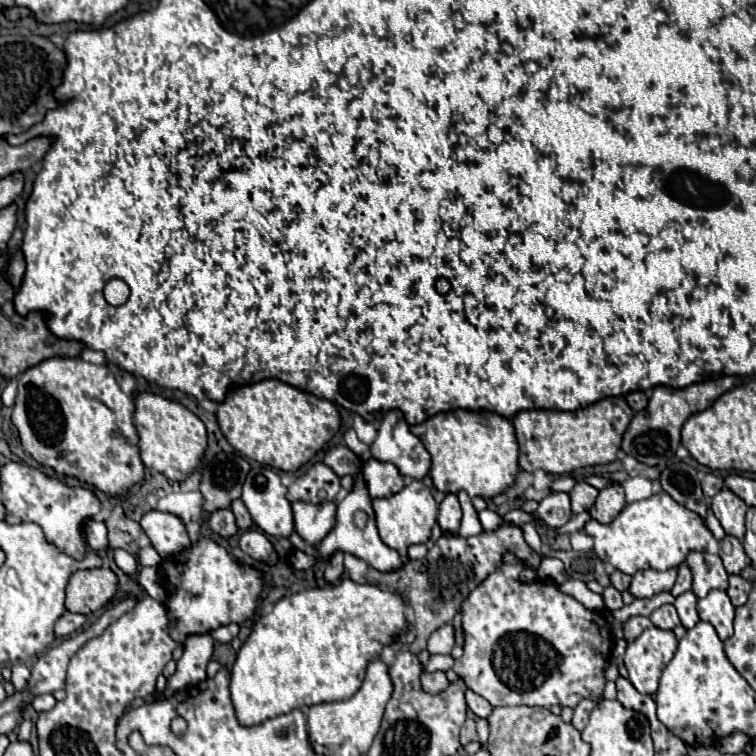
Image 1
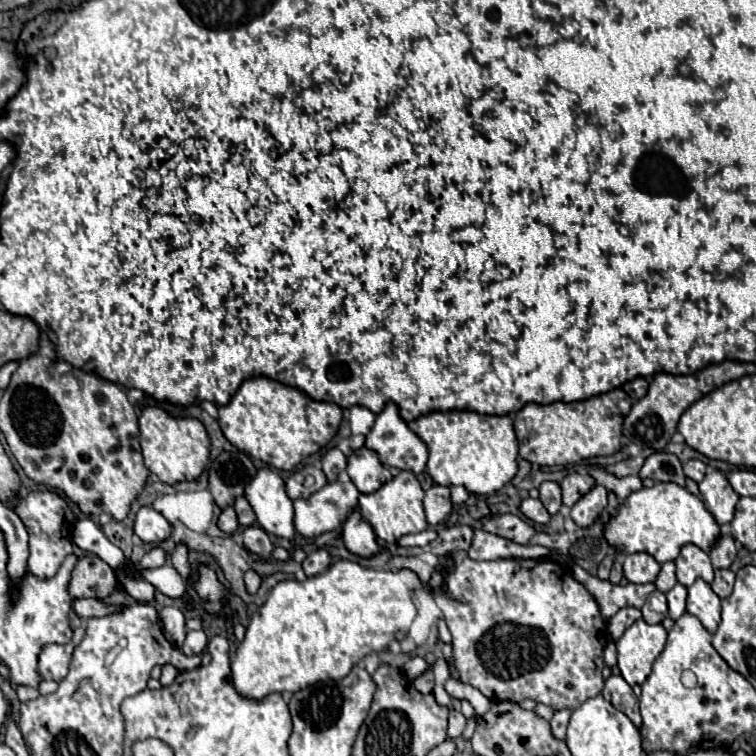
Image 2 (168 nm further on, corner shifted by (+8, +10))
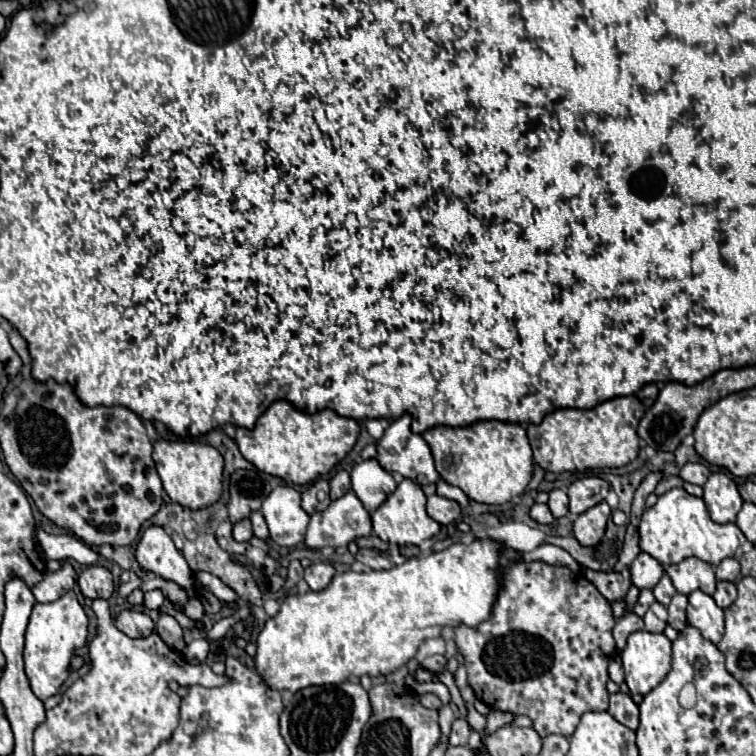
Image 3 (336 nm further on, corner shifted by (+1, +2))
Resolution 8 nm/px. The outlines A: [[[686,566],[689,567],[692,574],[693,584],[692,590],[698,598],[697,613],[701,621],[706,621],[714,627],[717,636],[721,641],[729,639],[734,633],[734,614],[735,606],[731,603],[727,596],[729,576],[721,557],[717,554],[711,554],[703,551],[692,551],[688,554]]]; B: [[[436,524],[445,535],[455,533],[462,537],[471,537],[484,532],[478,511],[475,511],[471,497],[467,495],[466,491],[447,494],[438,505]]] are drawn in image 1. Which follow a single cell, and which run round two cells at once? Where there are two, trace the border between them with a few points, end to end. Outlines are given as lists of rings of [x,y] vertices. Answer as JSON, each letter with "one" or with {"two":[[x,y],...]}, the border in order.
{"A":{"two":[[725,591],[713,588],[703,597],[698,598]]},"B":{"two":[[456,494],[456,499],[461,508],[461,518],[457,533]]}}

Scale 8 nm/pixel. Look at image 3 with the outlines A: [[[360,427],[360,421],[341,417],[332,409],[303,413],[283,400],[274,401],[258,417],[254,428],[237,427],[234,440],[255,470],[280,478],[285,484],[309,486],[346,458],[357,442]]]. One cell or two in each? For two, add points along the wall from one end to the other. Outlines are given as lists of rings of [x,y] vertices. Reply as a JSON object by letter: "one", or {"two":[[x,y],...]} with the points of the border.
{"A":"one"}

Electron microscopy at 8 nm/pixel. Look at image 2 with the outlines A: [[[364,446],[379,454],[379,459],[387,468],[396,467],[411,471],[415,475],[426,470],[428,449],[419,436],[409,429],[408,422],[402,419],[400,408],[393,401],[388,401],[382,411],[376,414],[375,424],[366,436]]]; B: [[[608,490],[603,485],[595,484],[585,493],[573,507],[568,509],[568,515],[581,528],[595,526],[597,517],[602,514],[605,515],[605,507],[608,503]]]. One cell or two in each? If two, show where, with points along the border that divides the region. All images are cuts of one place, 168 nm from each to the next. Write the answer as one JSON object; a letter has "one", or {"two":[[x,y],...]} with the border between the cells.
{"A":"one","B":"one"}

